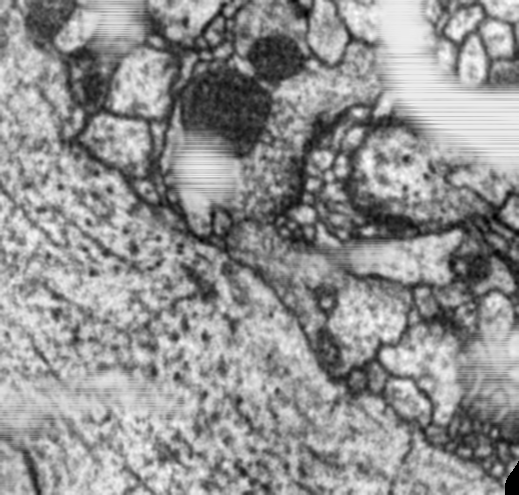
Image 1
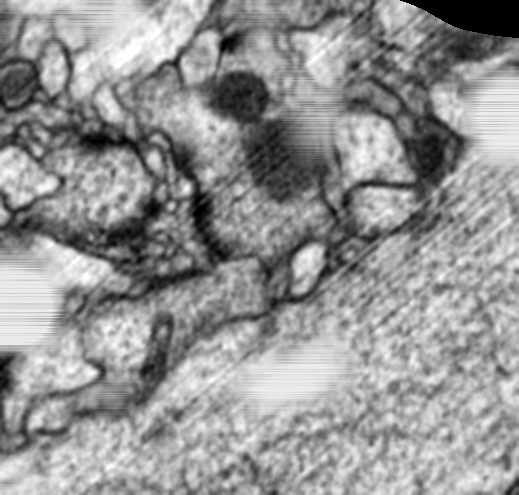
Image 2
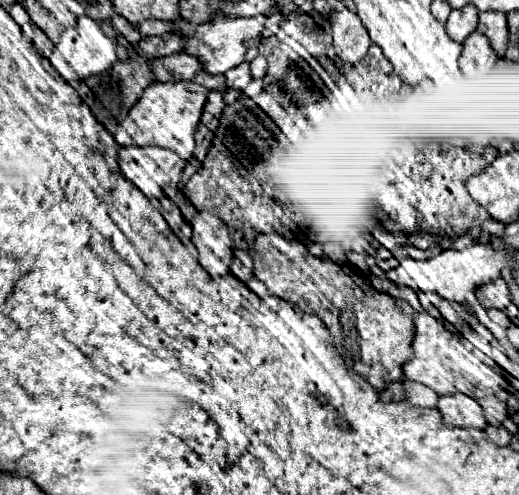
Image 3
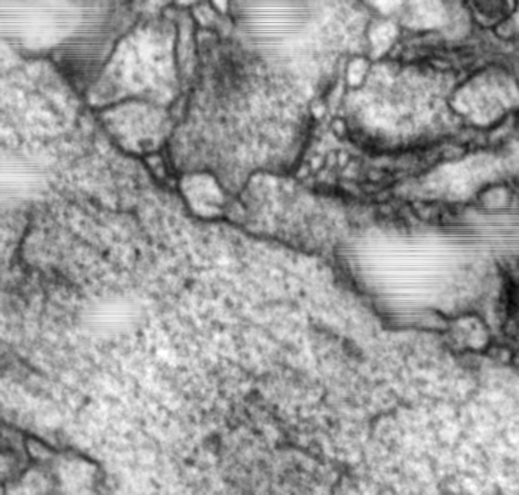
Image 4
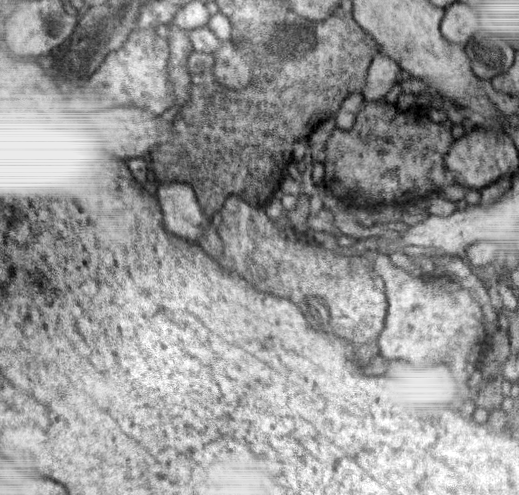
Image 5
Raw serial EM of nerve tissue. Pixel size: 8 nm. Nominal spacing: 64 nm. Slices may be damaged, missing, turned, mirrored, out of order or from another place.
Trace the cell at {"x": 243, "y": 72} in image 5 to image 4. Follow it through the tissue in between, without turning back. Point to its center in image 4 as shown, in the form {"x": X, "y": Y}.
{"x": 224, "y": 27}

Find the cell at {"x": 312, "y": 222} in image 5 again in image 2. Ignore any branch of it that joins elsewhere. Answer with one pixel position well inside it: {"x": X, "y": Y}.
{"x": 153, "y": 249}

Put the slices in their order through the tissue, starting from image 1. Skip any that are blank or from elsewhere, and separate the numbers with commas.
1, 2, 3, 4, 5

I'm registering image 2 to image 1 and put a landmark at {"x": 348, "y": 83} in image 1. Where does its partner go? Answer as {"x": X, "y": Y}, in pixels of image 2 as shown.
{"x": 171, "y": 108}

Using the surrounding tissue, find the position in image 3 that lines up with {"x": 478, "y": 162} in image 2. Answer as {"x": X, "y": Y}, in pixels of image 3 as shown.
{"x": 58, "y": 105}

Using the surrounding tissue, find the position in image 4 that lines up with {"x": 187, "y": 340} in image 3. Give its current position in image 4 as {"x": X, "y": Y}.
{"x": 182, "y": 285}

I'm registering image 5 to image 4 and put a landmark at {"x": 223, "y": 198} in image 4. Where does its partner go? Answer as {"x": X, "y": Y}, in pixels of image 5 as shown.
{"x": 198, "y": 216}

